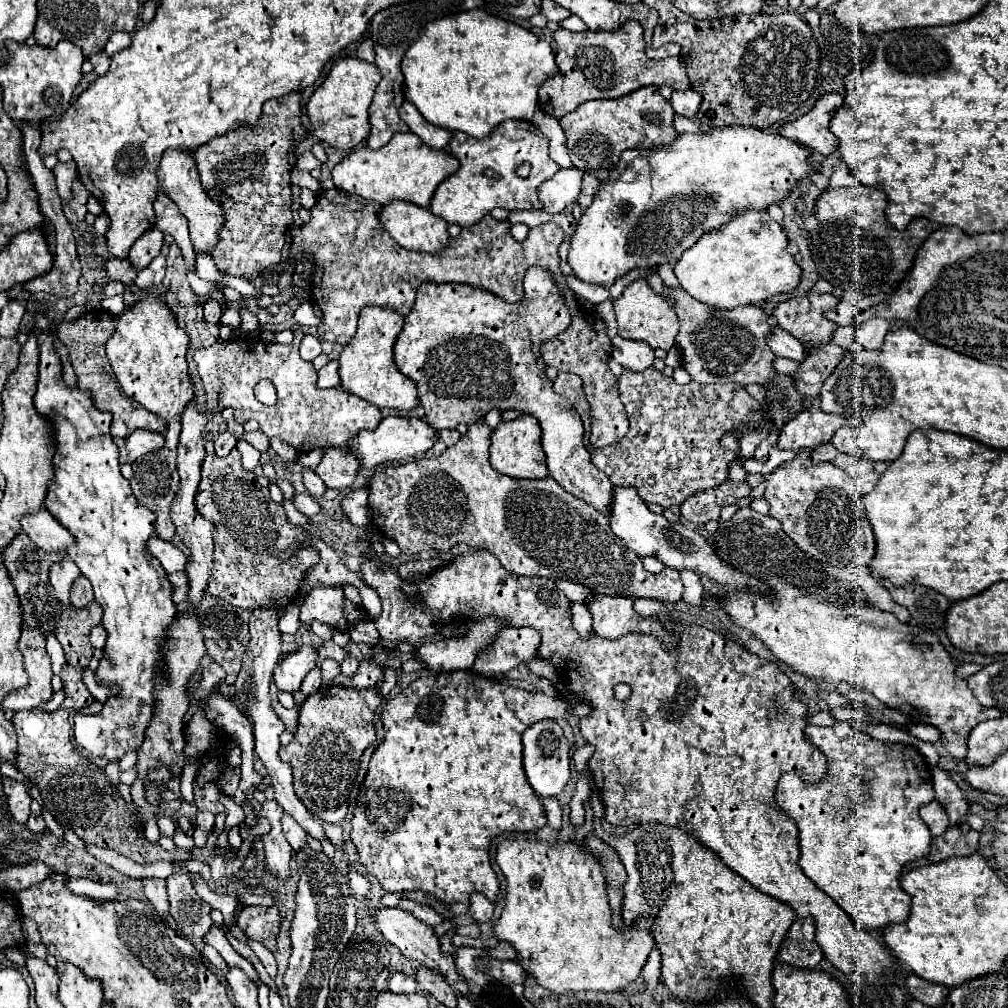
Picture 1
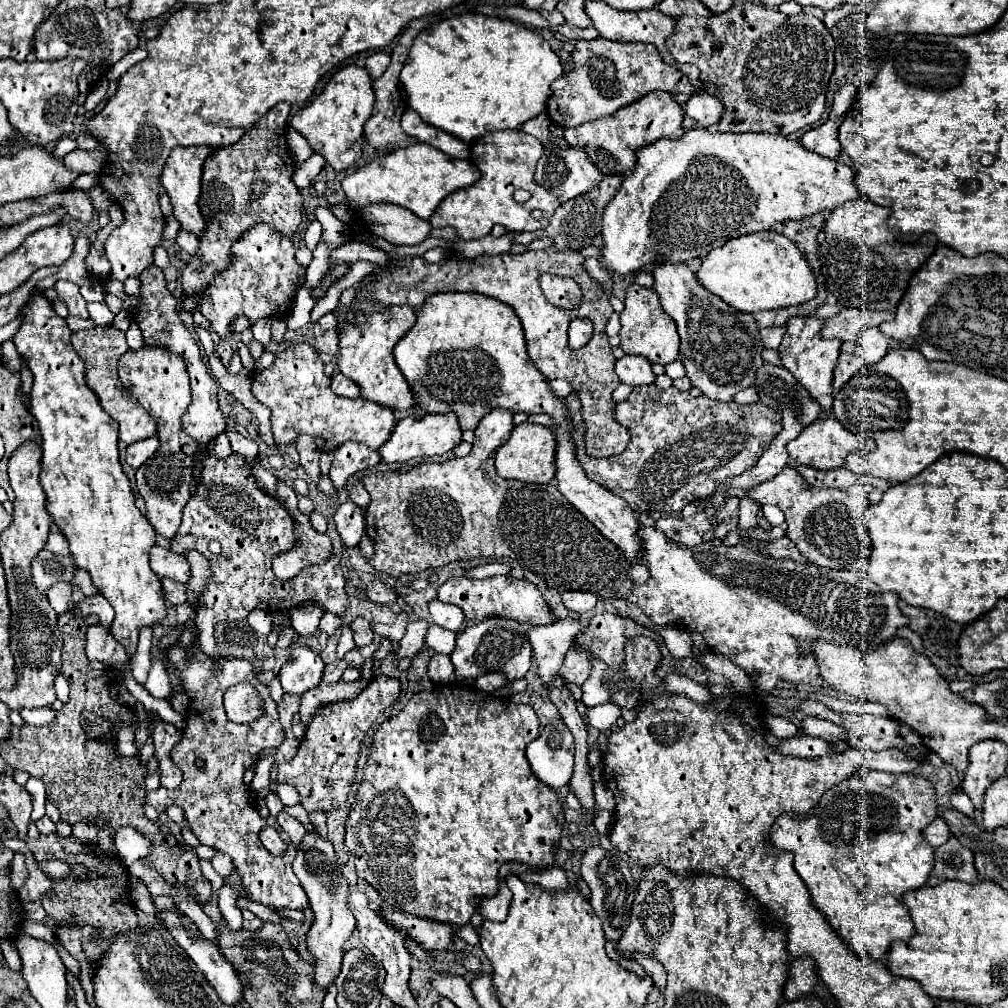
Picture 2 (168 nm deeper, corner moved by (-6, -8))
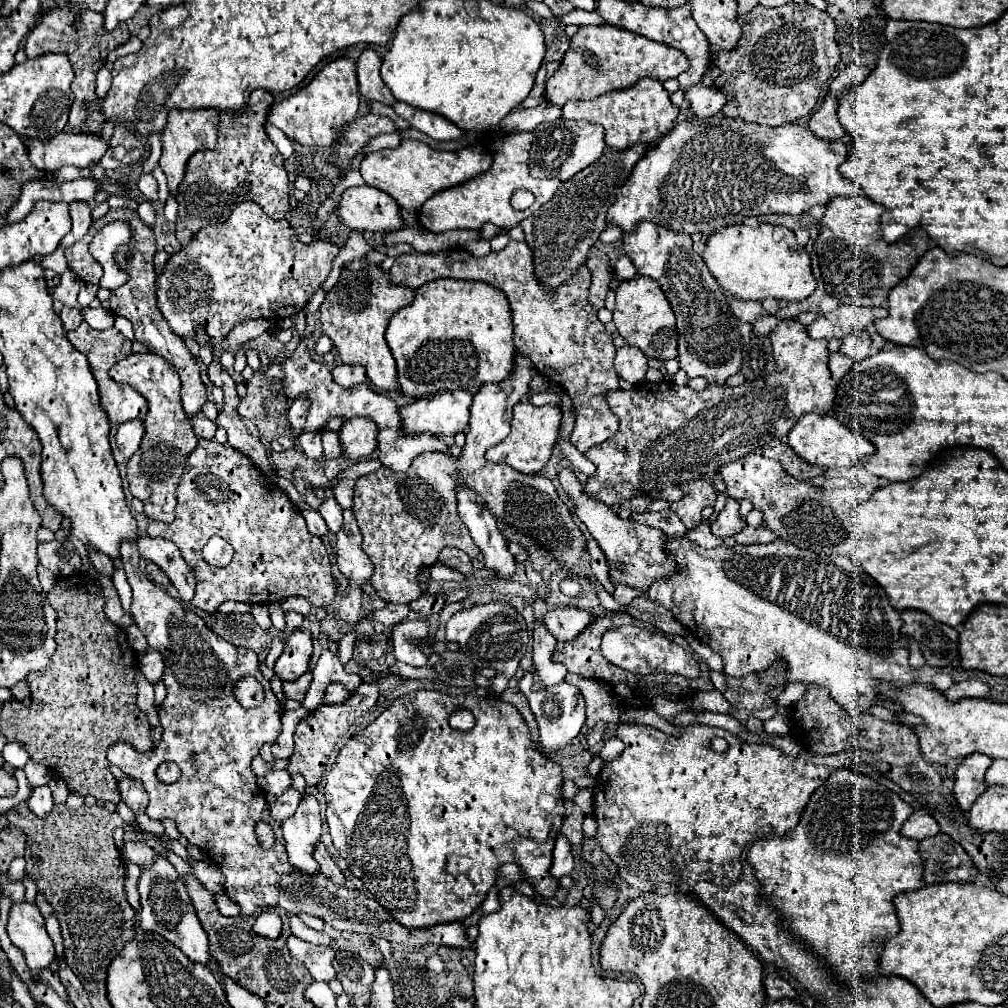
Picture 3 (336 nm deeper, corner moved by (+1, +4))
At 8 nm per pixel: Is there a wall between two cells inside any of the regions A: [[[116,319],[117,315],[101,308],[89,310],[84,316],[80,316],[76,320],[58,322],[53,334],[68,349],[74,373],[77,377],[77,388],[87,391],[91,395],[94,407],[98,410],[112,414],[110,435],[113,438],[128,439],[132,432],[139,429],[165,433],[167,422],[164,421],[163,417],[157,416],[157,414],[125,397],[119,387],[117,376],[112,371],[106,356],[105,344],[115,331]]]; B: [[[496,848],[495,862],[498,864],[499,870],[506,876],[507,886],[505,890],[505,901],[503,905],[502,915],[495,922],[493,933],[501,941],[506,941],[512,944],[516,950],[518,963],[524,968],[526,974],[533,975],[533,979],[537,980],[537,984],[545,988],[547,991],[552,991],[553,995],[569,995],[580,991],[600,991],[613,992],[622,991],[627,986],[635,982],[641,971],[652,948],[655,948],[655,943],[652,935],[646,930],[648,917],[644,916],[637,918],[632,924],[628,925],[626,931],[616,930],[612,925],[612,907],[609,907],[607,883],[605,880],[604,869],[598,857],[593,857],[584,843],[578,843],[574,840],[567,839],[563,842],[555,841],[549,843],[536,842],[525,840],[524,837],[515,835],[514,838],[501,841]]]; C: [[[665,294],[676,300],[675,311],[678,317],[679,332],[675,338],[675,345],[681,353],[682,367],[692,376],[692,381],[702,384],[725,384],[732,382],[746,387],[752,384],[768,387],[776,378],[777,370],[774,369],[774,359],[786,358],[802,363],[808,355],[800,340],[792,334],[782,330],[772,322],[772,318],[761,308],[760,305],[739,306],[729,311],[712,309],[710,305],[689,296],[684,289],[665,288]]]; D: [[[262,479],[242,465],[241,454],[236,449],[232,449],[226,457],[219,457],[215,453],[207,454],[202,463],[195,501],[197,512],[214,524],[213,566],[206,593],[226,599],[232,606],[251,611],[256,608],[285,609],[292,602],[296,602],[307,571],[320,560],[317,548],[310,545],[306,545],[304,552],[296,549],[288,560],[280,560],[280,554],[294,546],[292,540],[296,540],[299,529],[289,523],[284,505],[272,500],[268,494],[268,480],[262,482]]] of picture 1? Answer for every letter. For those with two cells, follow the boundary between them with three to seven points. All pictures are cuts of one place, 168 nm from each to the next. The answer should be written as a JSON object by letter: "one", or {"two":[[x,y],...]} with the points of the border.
{"A":"one","B":"one","C":{"two":[[774,324],[767,338],[767,346],[776,357]]},"D":"one"}

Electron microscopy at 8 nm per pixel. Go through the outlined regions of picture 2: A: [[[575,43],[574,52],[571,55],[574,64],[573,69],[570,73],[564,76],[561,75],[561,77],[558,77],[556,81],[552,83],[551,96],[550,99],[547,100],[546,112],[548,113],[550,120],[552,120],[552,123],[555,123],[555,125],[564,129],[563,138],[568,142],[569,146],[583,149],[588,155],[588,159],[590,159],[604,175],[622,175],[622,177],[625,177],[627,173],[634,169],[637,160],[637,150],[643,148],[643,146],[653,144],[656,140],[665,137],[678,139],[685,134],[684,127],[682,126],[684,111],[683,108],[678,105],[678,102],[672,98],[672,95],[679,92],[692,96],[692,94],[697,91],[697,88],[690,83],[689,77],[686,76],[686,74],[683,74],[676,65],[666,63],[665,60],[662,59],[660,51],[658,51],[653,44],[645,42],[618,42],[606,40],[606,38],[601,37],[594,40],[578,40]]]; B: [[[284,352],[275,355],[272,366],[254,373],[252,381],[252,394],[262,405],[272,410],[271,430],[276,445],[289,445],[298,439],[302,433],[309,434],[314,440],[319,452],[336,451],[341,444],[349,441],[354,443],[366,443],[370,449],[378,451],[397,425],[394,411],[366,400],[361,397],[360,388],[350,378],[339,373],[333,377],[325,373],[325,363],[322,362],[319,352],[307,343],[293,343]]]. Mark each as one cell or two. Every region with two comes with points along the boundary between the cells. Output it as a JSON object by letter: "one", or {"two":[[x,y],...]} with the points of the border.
{"A":{"two":[[672,94],[664,90],[650,91],[634,101],[619,107],[612,113],[564,129]]},"B":{"two":[[331,377],[330,388],[335,393],[344,397],[360,397]]}}

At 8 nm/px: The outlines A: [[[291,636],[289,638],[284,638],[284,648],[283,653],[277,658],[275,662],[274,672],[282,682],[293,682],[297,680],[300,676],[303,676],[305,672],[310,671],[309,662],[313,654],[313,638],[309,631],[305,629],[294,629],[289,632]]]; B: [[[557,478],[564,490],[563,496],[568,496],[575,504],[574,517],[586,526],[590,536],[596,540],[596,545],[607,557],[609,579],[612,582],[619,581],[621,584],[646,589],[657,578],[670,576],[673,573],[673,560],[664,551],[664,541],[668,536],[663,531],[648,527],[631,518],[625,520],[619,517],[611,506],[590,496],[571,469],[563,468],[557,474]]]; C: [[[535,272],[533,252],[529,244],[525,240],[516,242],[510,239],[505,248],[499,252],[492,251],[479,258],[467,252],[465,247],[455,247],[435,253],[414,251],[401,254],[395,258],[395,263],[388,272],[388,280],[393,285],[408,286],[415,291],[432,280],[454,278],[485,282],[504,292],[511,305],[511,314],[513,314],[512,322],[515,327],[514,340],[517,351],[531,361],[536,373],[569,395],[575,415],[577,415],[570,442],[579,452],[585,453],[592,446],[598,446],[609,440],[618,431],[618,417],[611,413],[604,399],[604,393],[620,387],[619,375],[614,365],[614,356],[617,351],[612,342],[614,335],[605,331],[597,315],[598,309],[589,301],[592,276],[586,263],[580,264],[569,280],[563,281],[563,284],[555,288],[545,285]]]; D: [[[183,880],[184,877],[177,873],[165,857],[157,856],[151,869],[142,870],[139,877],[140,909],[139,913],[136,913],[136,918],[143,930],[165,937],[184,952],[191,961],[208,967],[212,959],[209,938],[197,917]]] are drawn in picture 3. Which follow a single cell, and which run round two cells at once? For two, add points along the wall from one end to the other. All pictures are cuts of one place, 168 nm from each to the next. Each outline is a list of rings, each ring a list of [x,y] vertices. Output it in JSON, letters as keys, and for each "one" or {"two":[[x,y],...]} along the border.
{"A":"one","B":"one","C":"one","D":"one"}

